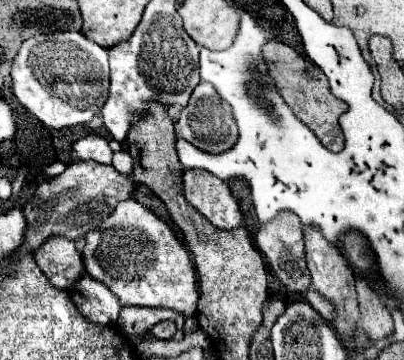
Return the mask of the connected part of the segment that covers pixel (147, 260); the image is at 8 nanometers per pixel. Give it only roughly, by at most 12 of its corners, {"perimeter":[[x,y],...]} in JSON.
{"perimeter":[[134,199],[86,233],[86,273],[122,307],[196,313],[172,229]]}

